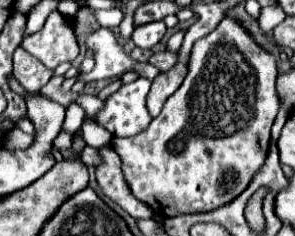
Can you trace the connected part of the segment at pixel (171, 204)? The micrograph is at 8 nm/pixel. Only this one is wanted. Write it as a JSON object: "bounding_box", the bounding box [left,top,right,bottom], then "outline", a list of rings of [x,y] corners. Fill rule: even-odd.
{"bounding_box":[111,16,279,216],"outline":[[[229,16],[211,34],[207,34],[203,40],[197,40],[193,50],[191,50],[189,74],[183,80],[181,88],[165,102],[161,114],[157,118],[153,118],[149,128],[145,128],[139,136],[113,138],[113,142],[111,142],[111,146],[115,148],[115,152],[119,154],[119,158],[123,162],[123,174],[125,174],[125,180],[127,180],[133,196],[143,200],[145,204],[149,204],[155,210],[155,214],[159,214],[159,216],[179,216],[179,214],[191,214],[191,212],[209,212],[213,208],[219,208],[221,204],[229,204],[231,200],[235,200],[235,196],[239,196],[247,188],[247,184],[251,182],[251,176],[259,170],[259,166],[263,164],[263,160],[267,156],[267,150],[269,150],[269,132],[271,132],[273,120],[275,120],[275,116],[279,112],[279,98],[277,98],[277,92],[275,92],[275,78],[277,78],[275,58],[271,54],[267,54],[265,50],[261,50],[251,40],[251,36]]]}

